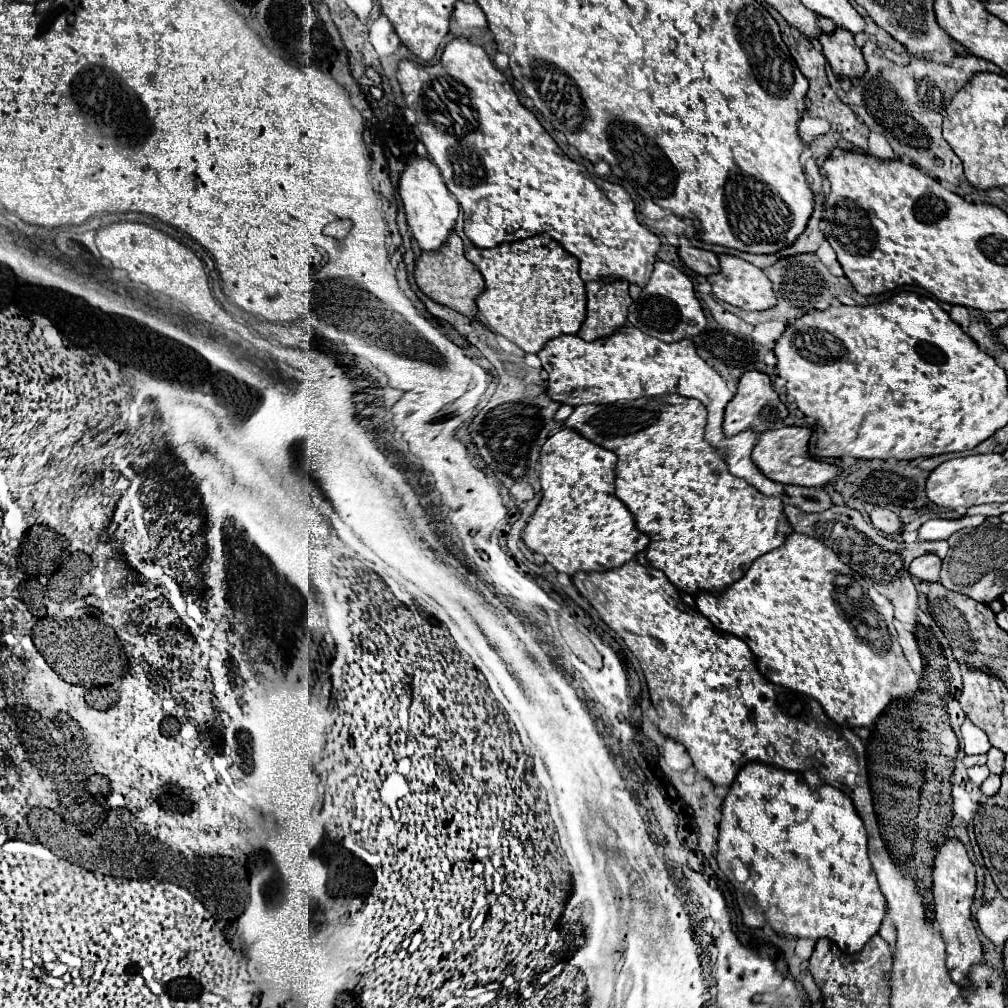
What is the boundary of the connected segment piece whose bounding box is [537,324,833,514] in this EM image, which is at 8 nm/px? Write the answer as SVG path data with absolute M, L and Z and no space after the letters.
M631 324L617 328L611 336L601 340L585 342L577 334L573 336L557 336L551 338L545 348L537 354L543 370L547 370L547 396L555 402L581 406L581 404L615 404L619 400L635 400L643 396L659 396L659 394L681 394L687 398L697 398L707 408L707 426L705 440L715 450L725 450L725 462L729 472L737 478L747 480L765 496L777 496L783 504L791 504L801 508L801 512L825 512L833 506L825 488L803 488L803 486L785 486L765 478L759 468L751 462L751 450L757 444L755 432L741 432L733 438L727 438L721 430L723 412L727 402L733 398L725 380L707 366L705 360L699 358L695 344L685 338L681 342L661 342L649 334L643 334Z

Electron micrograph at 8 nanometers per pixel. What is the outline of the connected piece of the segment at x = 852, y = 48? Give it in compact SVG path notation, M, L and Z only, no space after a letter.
M837 28L833 34L821 34L819 42L823 44L823 54L839 80L861 78L867 72L867 62L861 54L861 48L847 30Z

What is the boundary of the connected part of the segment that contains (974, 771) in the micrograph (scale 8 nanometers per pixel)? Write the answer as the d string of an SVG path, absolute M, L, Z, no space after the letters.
M973 766L967 770L967 774L969 774L973 784L981 784L989 776L989 768L987 766Z

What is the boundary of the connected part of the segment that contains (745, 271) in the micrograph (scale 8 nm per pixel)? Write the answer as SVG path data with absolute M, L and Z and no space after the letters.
M719 256L721 272L709 276L717 300L745 312L767 310L777 304L775 292L763 270L737 256Z

